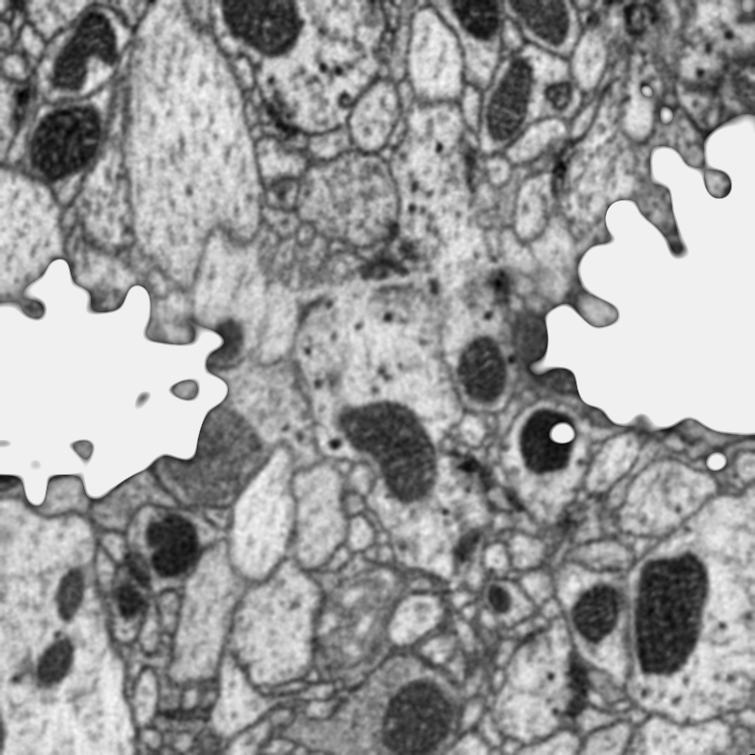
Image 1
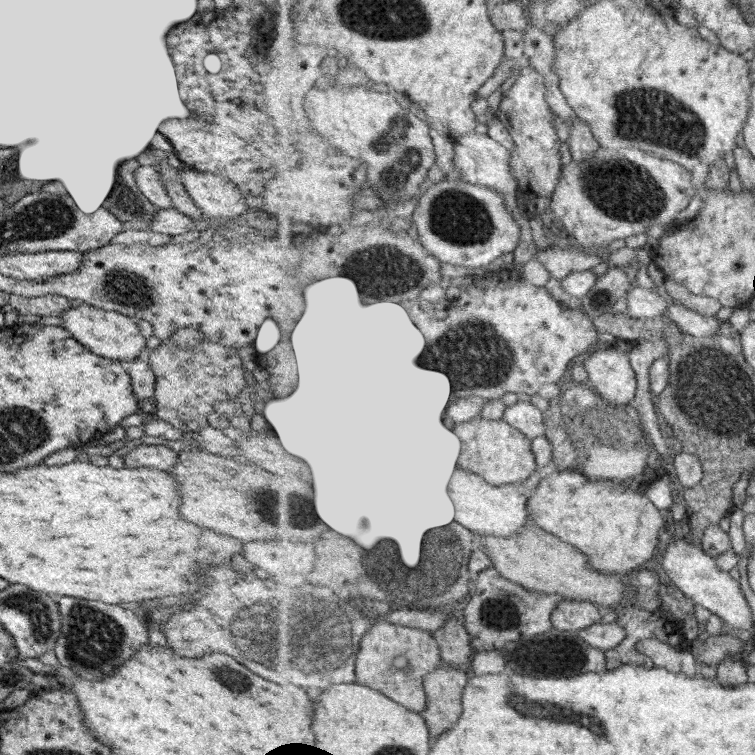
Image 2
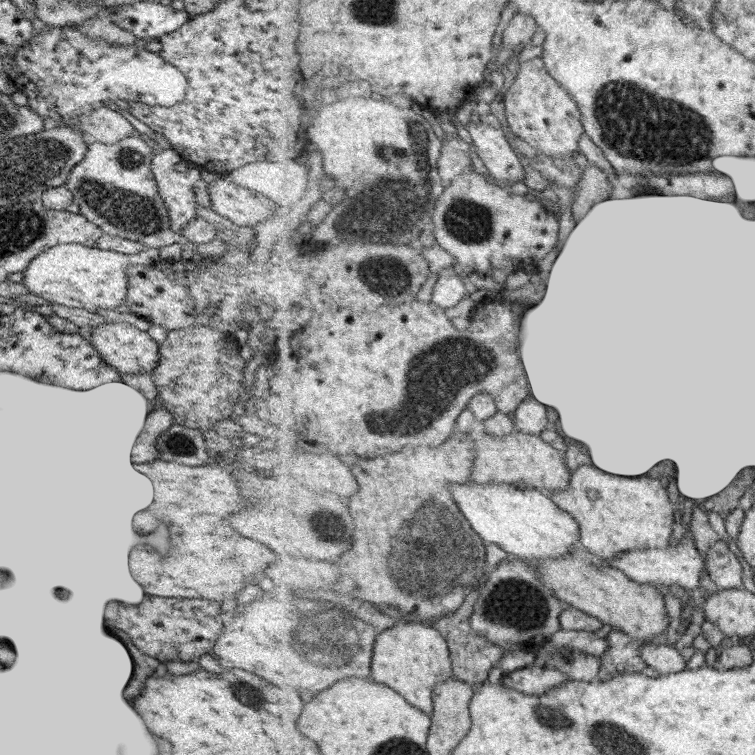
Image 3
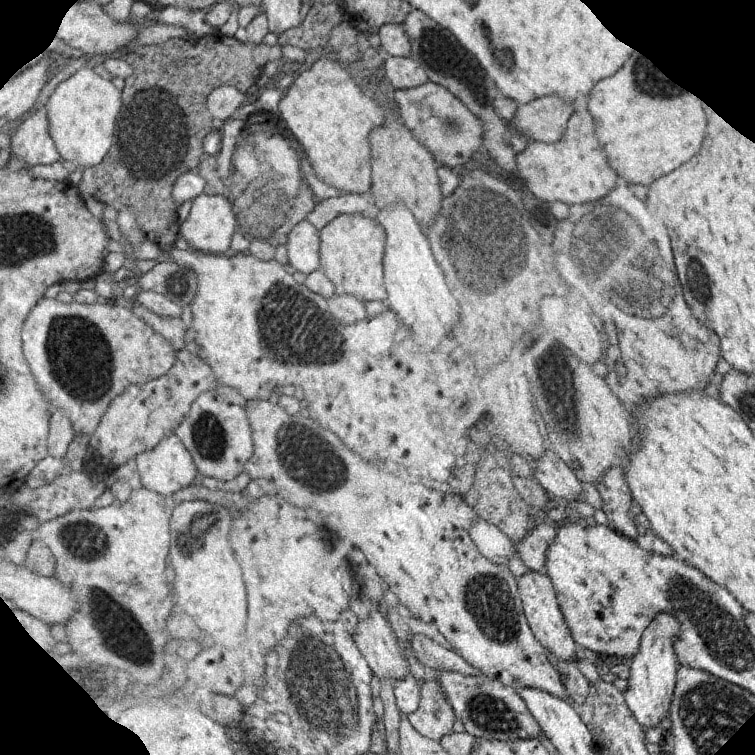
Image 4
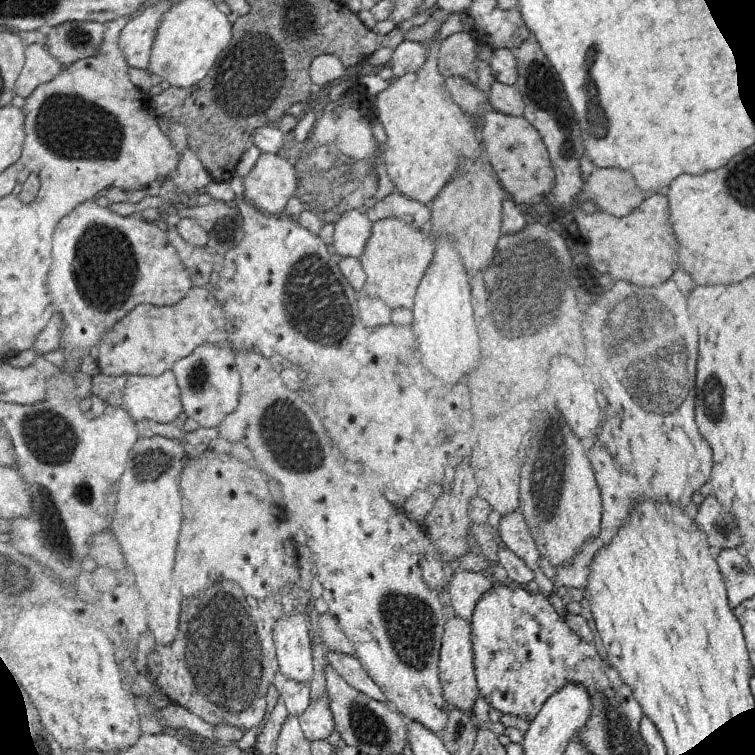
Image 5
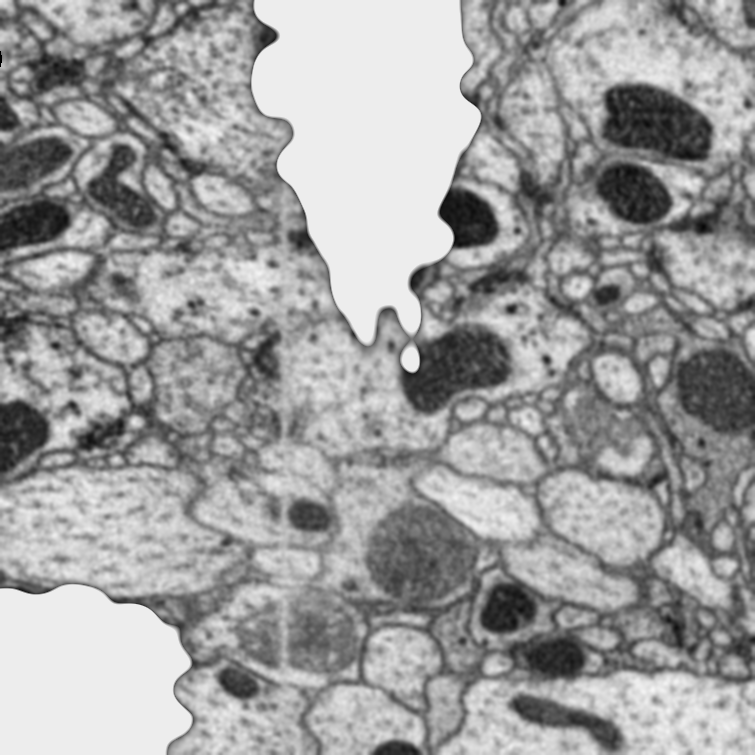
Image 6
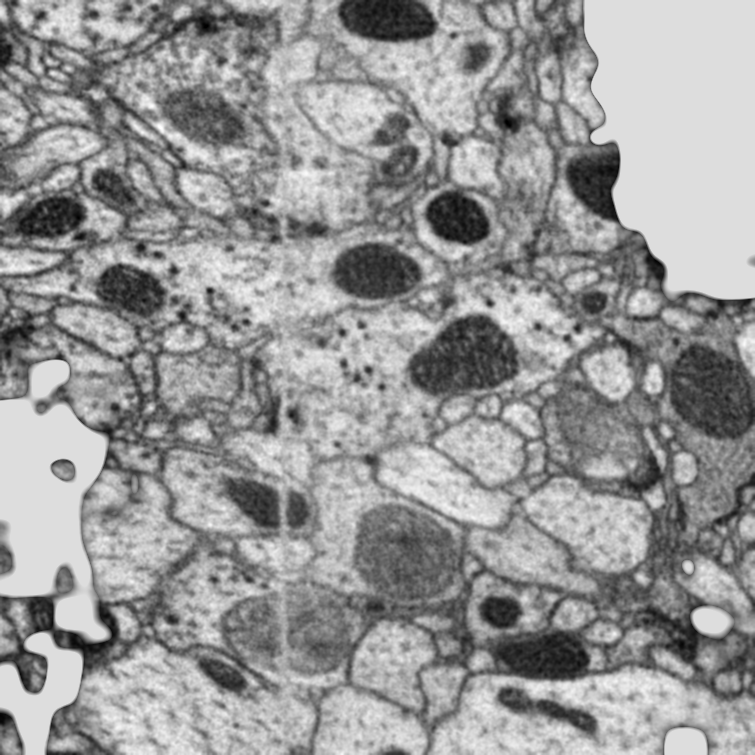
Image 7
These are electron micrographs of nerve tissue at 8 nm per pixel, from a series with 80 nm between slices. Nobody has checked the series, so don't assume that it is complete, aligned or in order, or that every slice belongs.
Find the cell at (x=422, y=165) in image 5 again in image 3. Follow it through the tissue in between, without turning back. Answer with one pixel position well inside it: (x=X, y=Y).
(x=618, y=513)

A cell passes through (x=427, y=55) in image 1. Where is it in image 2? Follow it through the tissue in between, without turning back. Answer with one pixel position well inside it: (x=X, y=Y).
(x=36, y=266)

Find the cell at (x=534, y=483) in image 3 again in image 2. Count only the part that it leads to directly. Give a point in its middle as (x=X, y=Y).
(x=500, y=453)

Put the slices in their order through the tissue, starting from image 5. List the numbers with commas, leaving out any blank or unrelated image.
5, 4, 7, 2, 6, 1, 3

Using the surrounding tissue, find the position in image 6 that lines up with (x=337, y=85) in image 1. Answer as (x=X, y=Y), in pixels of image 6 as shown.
(x=82, y=374)

